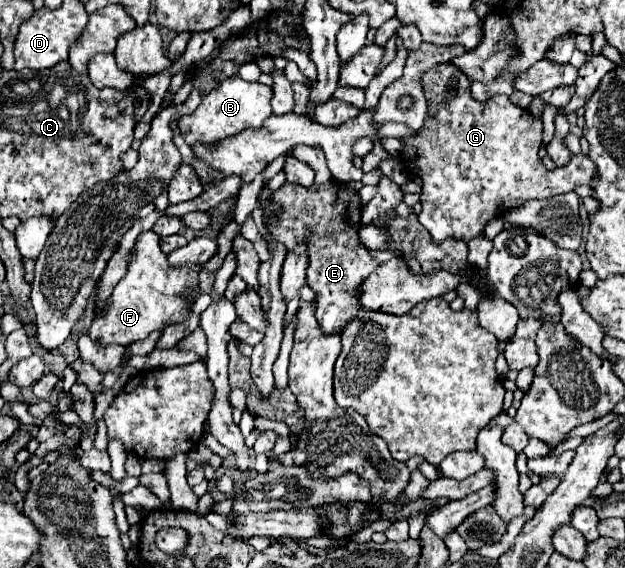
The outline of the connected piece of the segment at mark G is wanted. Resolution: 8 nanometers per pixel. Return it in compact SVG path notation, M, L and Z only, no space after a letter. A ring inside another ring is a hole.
M441 63L429 69L421 77L421 85L427 99L427 117L423 127L415 135L401 139L403 143L401 159L405 163L405 169L409 169L411 173L419 171L423 187L421 193L423 211L419 213L419 223L431 233L433 241L441 243L449 237L469 241L483 233L491 217L501 215L501 205L523 205L525 201L531 199L547 199L559 193L573 191L575 185L581 183L589 185L597 177L593 161L585 155L575 155L565 167L555 167L551 171L545 169L537 155L543 137L543 123L529 111L513 105L507 95L493 95L485 103L475 101L471 97L471 81L453 63ZM469 219L475 219L473 221L473 225L477 225L477 229L473 229L475 233L467 231Z

